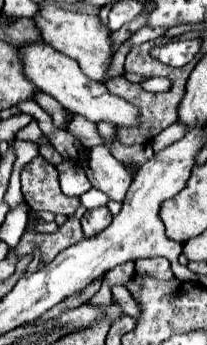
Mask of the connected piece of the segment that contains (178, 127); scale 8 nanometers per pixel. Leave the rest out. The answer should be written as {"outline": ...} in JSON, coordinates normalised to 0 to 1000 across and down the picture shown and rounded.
{"outline":[[[841,354],[821,371],[783,377],[783,383],[734,406],[734,429],[744,429],[744,441],[773,441],[783,429],[802,429],[802,423],[860,412],[870,400],[899,394],[899,383],[908,383],[908,365],[899,365],[889,354]]]}

